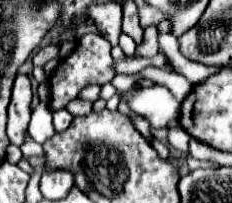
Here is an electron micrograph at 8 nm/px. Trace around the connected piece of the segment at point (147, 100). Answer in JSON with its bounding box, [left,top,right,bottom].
[121,84,179,128]

